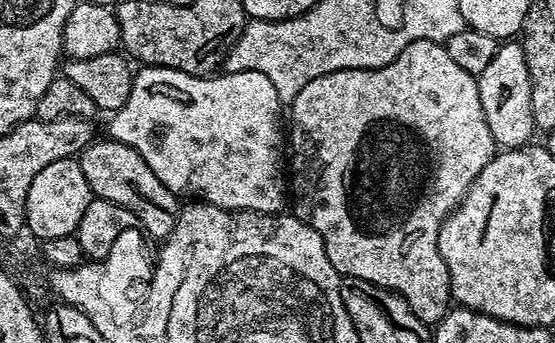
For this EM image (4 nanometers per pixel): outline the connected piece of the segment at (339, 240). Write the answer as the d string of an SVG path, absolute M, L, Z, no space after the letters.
M434 40L410 42L394 62L381 68L351 68L326 74L322 78L314 78L314 82L306 82L302 90L290 102L292 108L292 136L290 132L290 208L297 218L306 226L318 230L322 242L326 246L326 258L341 276L362 278L366 282L389 288L398 293L414 310L414 314L423 324L435 325L444 319L450 310L452 291L450 278L446 270L446 262L442 262L442 254L438 250L438 234L444 219L460 204L466 190L482 174L482 166L490 162L498 151L498 145L490 134L490 126L486 126L486 116L482 114L482 102L478 98L477 77L470 75L462 66L457 66L454 58L450 58L447 47Z

